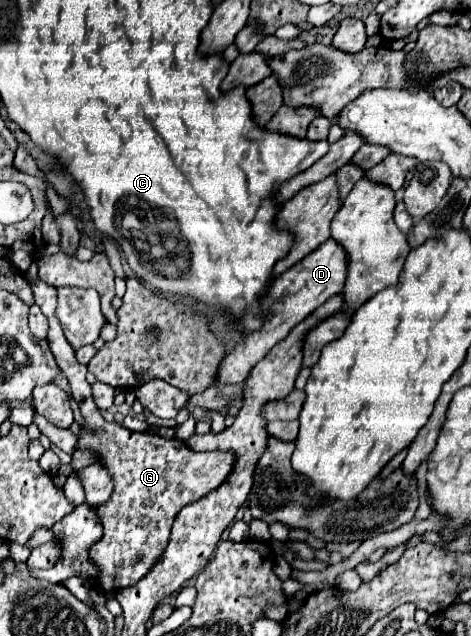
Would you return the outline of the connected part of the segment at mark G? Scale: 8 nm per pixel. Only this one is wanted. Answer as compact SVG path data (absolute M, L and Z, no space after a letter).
M37 280L31 288L35 294L35 304L39 304L43 314L49 318L47 342L51 352L67 376L71 396L79 404L79 410L85 418L77 440L77 450L93 452L113 478L111 498L95 506L95 512L103 524L103 538L89 548L89 558L99 570L93 586L105 596L111 592L115 594L139 582L151 570L169 542L171 524L179 510L215 490L227 478L235 460L227 452L193 452L179 438L163 438L151 432L131 432L115 422L107 422L93 402L91 388L85 378L87 366L77 362L75 350L65 340L63 328L55 318L57 290L43 284L41 280Z

